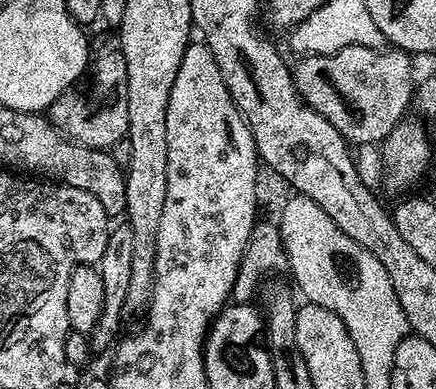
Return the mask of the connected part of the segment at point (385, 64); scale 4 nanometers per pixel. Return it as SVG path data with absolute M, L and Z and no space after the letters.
M352 44L330 56L305 54L300 59L291 68L297 93L330 120L350 145L380 145L406 119L409 103L410 106L414 103L415 79L410 53L392 46L368 48Z

